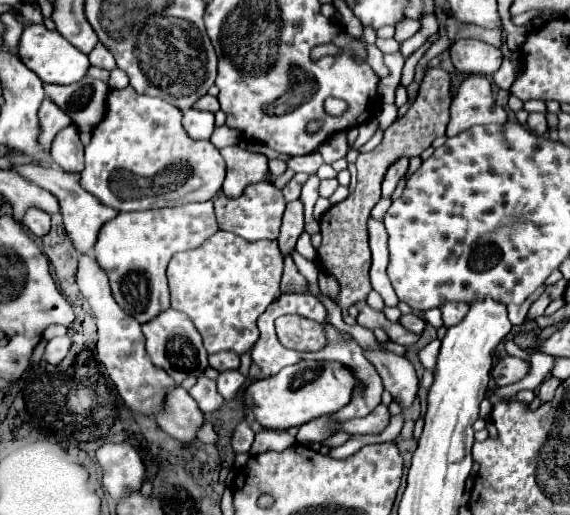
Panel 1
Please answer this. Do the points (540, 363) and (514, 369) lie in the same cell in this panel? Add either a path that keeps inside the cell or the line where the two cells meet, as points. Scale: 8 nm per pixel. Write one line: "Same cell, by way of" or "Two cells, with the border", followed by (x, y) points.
Two cells, with the border (495, 387), (505, 387), (509, 384), (514, 384), (515, 382), (518, 382), (519, 380), (525, 378), (525, 376), (527, 376), (530, 370), (529, 361)

